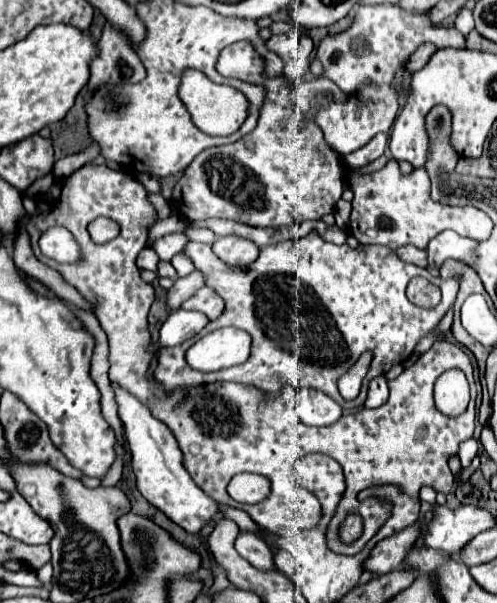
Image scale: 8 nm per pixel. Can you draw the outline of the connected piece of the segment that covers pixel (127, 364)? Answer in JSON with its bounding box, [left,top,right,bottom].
[27,164,477,536]

